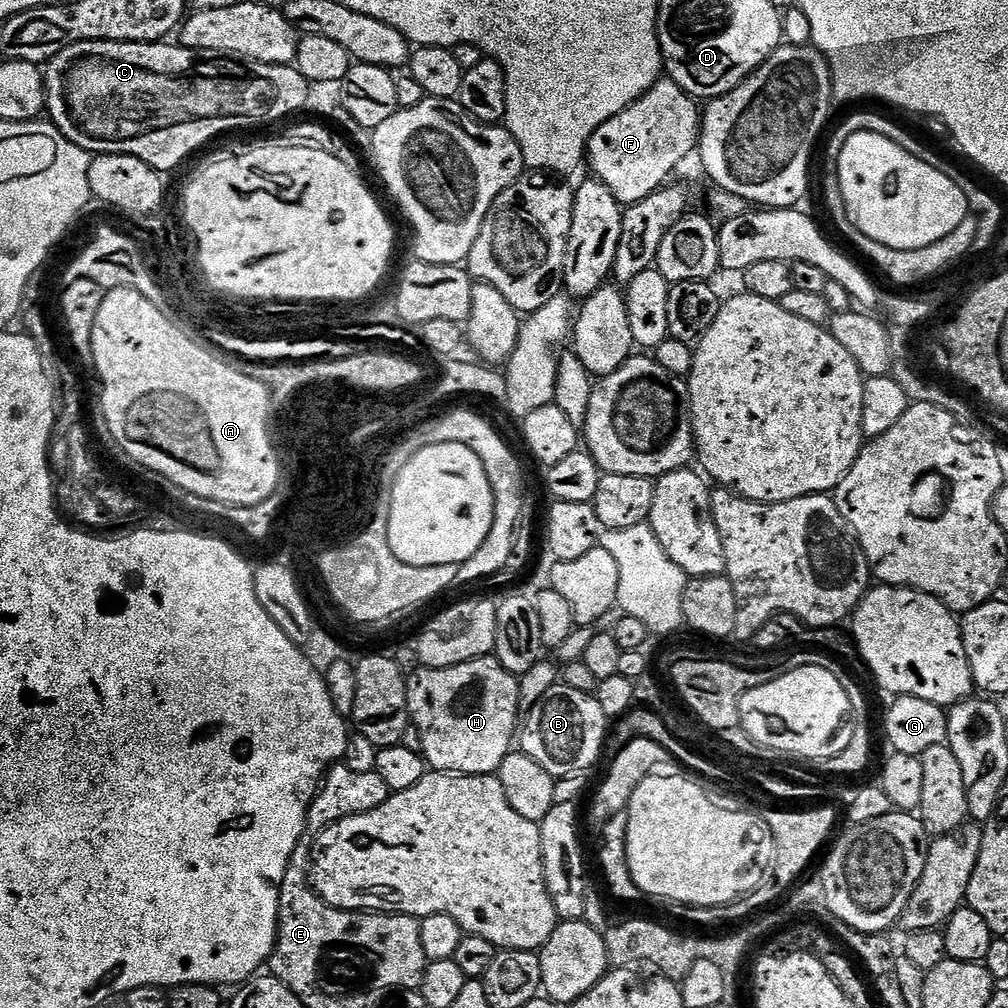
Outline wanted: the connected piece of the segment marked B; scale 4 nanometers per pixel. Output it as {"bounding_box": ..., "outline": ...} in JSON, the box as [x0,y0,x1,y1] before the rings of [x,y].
{"bounding_box":[518,682,610,778],"outline":[[[558,682],[523,717],[518,748],[555,778],[587,773],[588,768],[595,766],[596,759],[601,759],[609,727],[610,718],[602,714],[595,695],[570,690],[570,686]]]}

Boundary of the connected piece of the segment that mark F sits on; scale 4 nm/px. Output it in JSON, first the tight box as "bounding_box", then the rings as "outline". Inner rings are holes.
{"bounding_box":[586,78,701,206],"outline":[[[661,78],[646,93],[642,94],[626,110],[614,114],[588,139],[586,149],[586,164],[592,167],[591,175],[601,180],[610,194],[622,206],[637,204],[639,200],[645,200],[650,194],[654,194],[660,188],[665,187],[668,175],[687,158],[695,153],[700,138],[701,109],[696,109],[697,101],[684,92],[673,80]]]}

